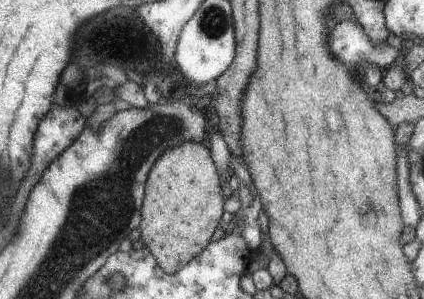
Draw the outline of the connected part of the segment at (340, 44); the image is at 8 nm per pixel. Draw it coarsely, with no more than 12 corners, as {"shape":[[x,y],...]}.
{"shape":[[340,21],[329,49],[343,65],[385,70],[400,52],[371,43],[358,22]]}

